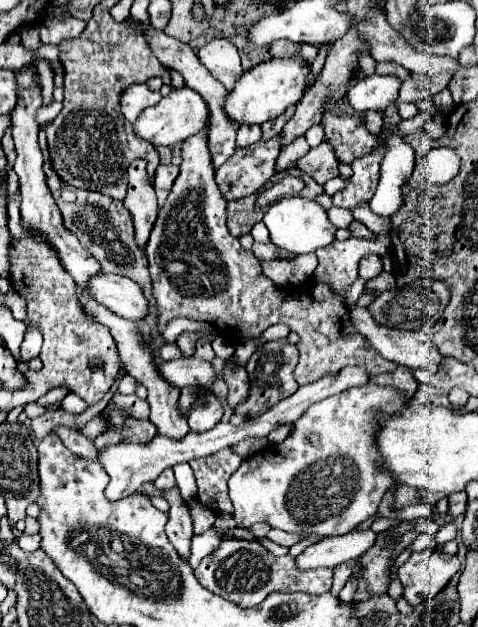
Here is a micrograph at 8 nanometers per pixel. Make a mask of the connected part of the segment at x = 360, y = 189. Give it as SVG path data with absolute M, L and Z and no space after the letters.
M379 144L367 156L355 158L351 162L351 168L353 168L351 184L333 196L335 206L351 210L361 203L368 203L368 199L373 197L379 184L379 164L385 152L387 152L387 146Z

